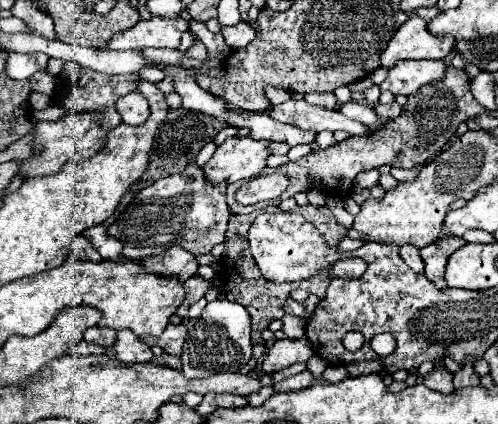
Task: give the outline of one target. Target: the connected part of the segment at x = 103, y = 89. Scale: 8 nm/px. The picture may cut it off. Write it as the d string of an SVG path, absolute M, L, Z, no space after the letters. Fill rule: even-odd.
M91 72L91 88L77 86L61 102L65 112L95 112L99 126L111 130L121 122L121 116L115 110L115 100L131 90L137 90L137 74L131 76L103 76Z

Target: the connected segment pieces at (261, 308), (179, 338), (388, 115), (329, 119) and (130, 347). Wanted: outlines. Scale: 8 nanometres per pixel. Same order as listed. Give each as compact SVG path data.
M231 214L231 220L229 220L229 228L227 228L227 234L225 234L225 252L221 256L221 268L219 268L219 280L221 280L221 288L225 292L227 298L231 298L233 302L239 302L247 308L247 312L251 314L251 338L253 338L253 344L265 344L265 340L261 338L261 332L269 326L271 320L275 318L281 318L285 312L283 312L283 304L287 302L289 298L289 292L295 290L295 288L307 288L311 294L315 294L317 298L323 298L325 292L327 292L327 284L329 284L329 278L309 278L309 280L303 280L303 282L287 282L287 284L275 284L275 282L269 282L263 278L263 274L259 272L257 264L255 264L255 258L253 254L249 252L249 240L247 240L247 230L251 228L253 224L253 218L255 214L247 214L247 216L239 216L239 214Z
M169 324L161 336L145 336L143 340L151 346L161 346L171 356L181 356L183 342L187 336L187 328L183 324Z
M393 102L393 104L375 104L375 112L379 114L379 118L383 122L389 122L389 120L393 120L401 114L401 106L397 102Z
M291 98L279 106L273 106L269 114L285 124L293 124L301 130L309 132L323 132L323 130L345 130L349 136L367 136L371 130L365 124L349 120L339 110L327 110L323 106L313 106L303 98Z
M121 330L115 342L115 356L121 364L147 364L153 360L151 348L129 330Z

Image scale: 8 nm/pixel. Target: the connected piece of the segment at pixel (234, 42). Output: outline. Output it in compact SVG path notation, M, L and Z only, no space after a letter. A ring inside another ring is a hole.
M239 22L235 26L225 26L221 30L229 48L243 48L255 38L255 30L247 22Z

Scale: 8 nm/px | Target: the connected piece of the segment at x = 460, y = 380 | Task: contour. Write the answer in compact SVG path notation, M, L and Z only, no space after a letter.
M471 360L465 362L463 370L455 372L455 376L453 376L453 384L457 390L468 386L474 387L480 385L480 377L473 372L473 362L471 362Z

